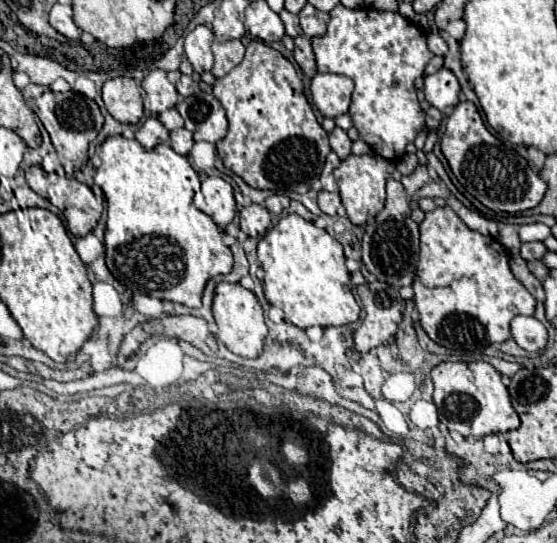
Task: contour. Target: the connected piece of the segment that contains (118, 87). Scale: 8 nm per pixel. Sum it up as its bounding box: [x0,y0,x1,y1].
[102,78,142,124]

